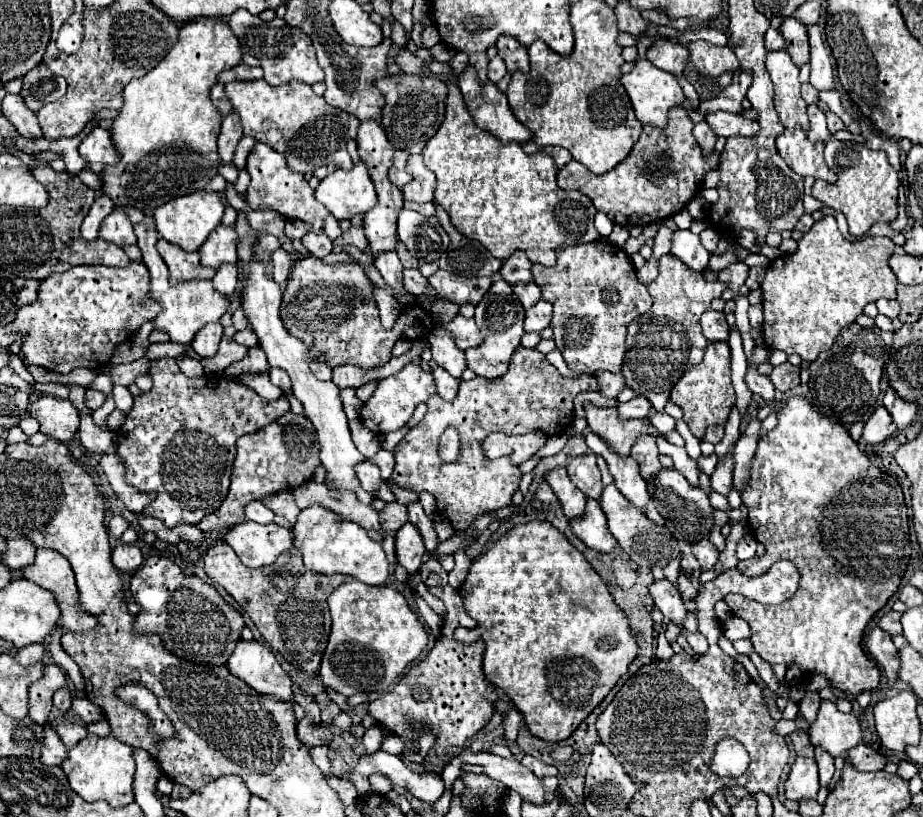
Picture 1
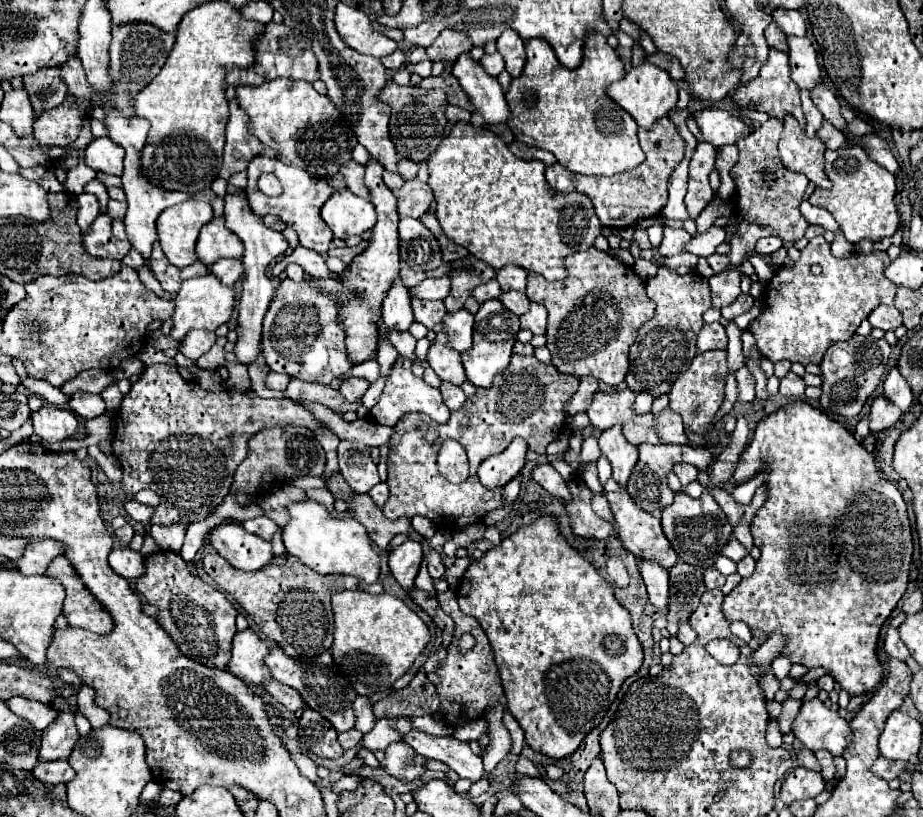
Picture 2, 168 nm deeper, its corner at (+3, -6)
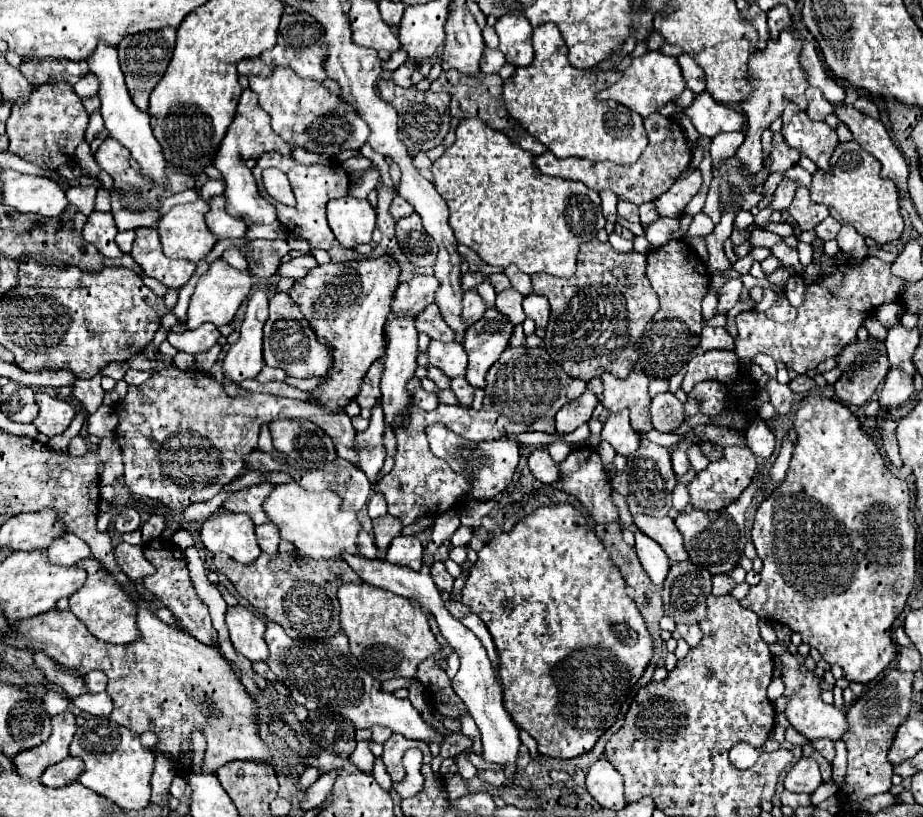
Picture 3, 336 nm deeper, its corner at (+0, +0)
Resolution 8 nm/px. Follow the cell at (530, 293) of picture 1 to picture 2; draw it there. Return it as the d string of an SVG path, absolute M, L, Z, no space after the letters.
M508 291L508 293L502 293L500 295L500 303L506 305L506 309L510 309L514 315L522 315L528 311L530 307L530 301L526 297L526 293L520 293L520 291Z

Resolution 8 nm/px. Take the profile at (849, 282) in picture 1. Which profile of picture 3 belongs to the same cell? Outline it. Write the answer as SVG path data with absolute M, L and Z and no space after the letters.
M867 255L859 265L837 265L833 273L819 277L807 287L805 299L797 307L797 319L789 323L775 323L765 313L739 313L735 319L739 329L739 339L735 341L737 355L751 359L757 353L767 353L799 375L815 369L825 359L837 357L847 343L857 339L857 329L877 307L899 299L905 281L895 277L889 267L891 263L873 255Z

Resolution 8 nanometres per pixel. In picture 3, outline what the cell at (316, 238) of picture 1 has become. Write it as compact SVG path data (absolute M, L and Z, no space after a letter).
M301 255L301 257L295 257L287 263L283 263L279 267L279 275L283 277L293 277L293 279L301 279L303 275L307 275L307 271L311 271L313 267L317 267L317 261L313 255Z

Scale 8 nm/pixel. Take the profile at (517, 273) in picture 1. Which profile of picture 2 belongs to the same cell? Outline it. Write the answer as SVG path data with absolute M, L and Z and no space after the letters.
M506 265L496 273L496 279L502 287L502 291L526 291L526 271L516 265Z

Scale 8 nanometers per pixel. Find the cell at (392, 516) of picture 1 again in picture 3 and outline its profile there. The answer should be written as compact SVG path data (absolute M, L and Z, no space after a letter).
M383 515L373 519L373 531L375 531L375 545L379 551L385 551L389 547L389 543L401 533L403 525L399 523L399 519L395 519L393 515Z

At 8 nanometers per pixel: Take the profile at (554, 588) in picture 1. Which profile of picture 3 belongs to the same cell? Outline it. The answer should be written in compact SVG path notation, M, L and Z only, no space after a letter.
M559 503L553 507L539 507L535 513L527 515L523 521L519 521L511 531L497 535L495 539L487 541L485 547L477 553L477 563L473 563L467 583L461 591L461 603L467 605L473 613L481 617L481 621L487 625L495 647L499 655L499 681L503 687L503 703L513 717L513 721L525 729L539 745L539 753L559 759L573 759L583 753L587 753L595 741L605 733L607 727L613 725L623 695L637 683L645 667L649 665L649 659L653 655L653 641L645 627L643 617L639 615L639 609L635 607L633 599L625 593L625 581L619 573L619 569L613 565L611 557L607 555L607 549L597 543L595 531L587 527L585 517L571 505L571 503Z

